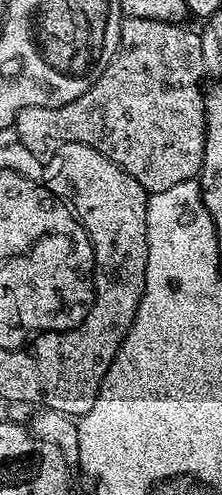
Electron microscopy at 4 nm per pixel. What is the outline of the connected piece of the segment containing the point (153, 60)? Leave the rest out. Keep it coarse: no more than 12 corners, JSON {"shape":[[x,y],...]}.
{"shape":[[124,17],[78,99],[18,143],[94,147],[154,194],[199,178],[202,39]]}

